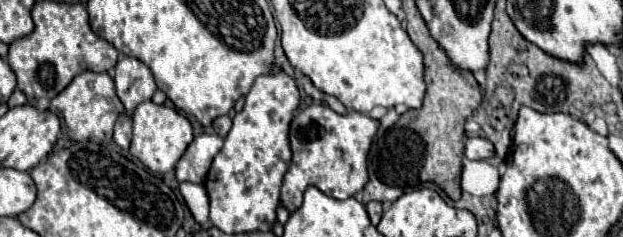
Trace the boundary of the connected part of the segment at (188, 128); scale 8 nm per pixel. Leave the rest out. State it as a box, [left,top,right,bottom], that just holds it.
[130,100,194,174]

